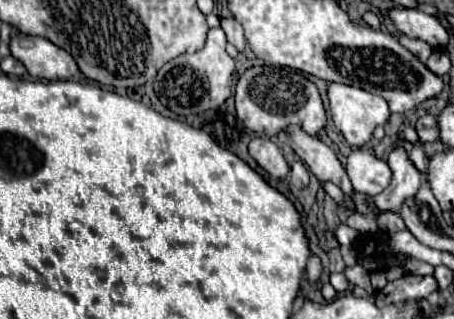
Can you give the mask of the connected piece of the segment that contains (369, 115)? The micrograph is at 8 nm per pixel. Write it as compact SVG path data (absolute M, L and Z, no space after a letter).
M329 84L327 94L329 94L329 104L331 104L335 126L341 130L345 140L355 148L365 146L373 138L375 126L385 126L389 122L391 110L381 96L375 96L371 92L365 92L361 88L353 88L347 84Z

